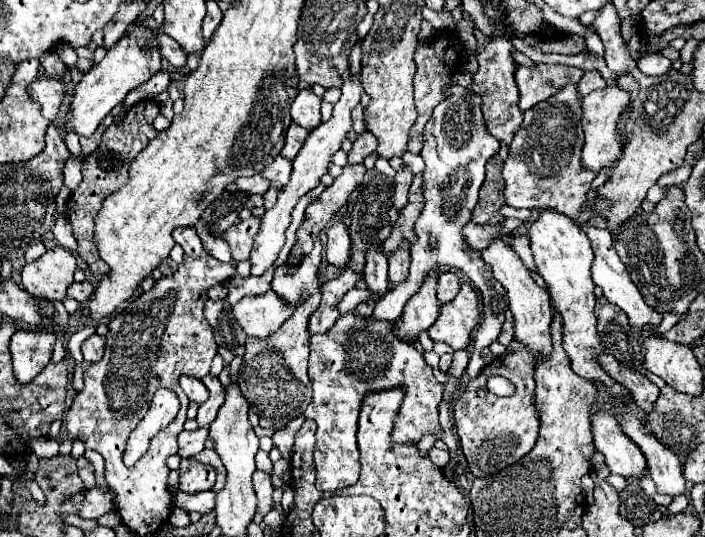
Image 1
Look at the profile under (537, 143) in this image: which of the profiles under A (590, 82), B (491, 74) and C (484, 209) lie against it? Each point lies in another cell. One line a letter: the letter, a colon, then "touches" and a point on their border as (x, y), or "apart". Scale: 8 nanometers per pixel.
A: touches (579, 91)
B: touches (517, 129)
C: touches (504, 185)

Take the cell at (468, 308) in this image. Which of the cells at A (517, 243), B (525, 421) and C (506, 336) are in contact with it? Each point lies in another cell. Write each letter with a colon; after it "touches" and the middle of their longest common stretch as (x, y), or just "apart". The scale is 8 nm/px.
A: apart
B: apart
C: apart

